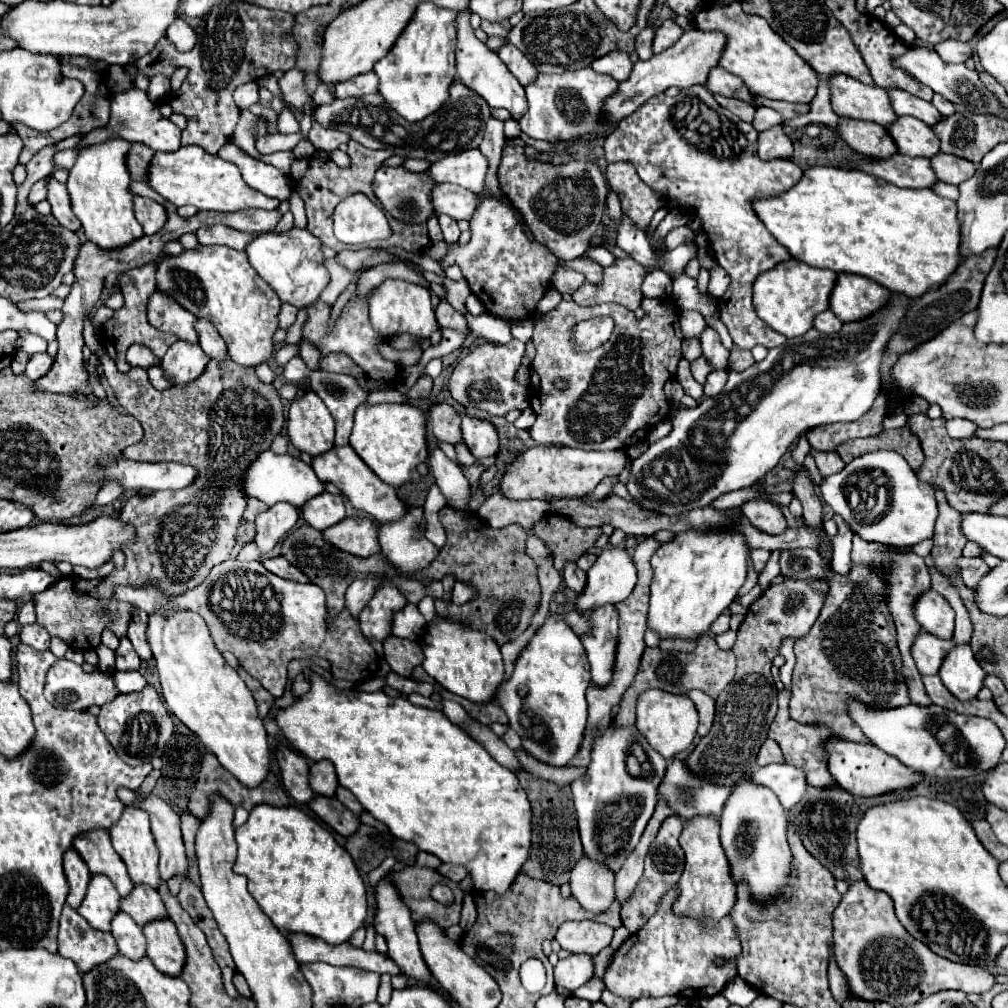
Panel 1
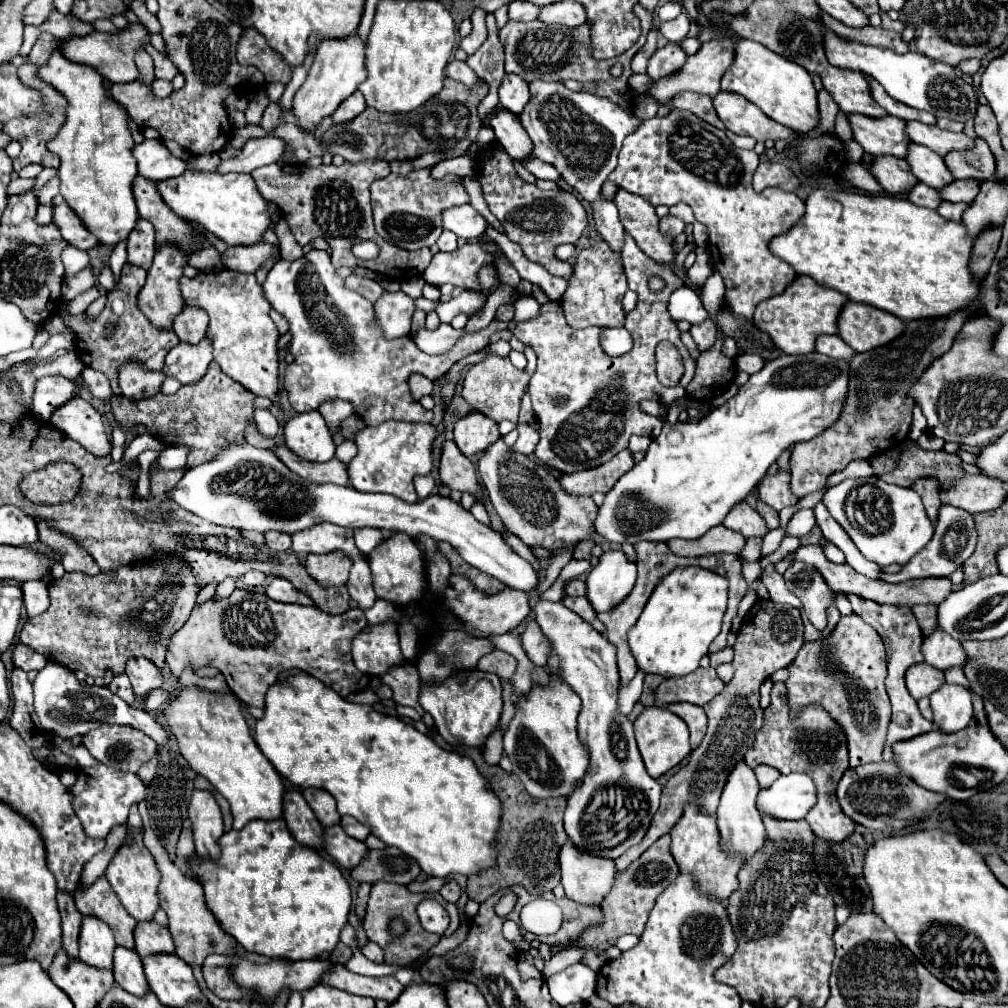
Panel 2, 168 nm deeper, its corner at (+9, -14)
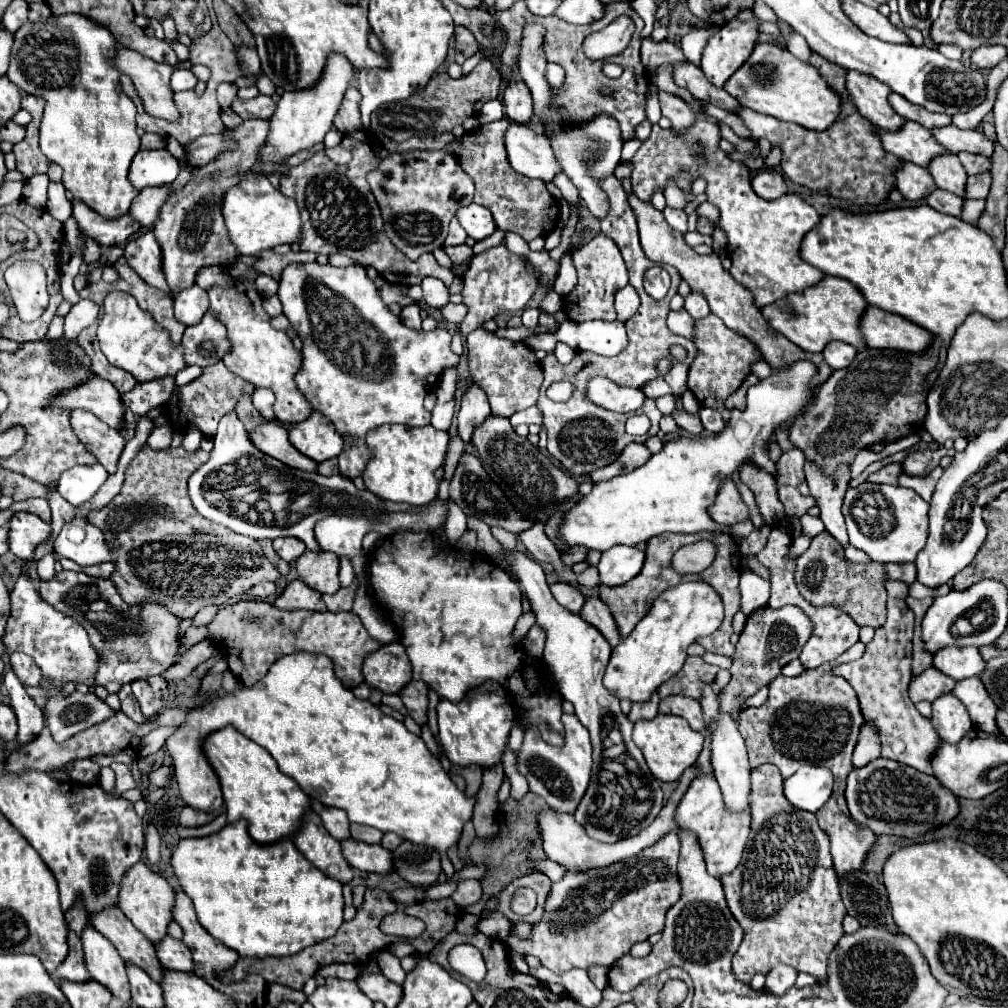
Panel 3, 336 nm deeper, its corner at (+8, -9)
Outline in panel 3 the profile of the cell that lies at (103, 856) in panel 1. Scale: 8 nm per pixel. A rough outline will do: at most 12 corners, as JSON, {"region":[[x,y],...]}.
{"region":[[118,906],[98,914],[94,928],[114,944],[124,964],[162,982],[154,944]]}

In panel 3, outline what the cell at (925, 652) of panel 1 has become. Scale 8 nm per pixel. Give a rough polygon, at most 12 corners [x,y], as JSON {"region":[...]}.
{"region":[[928,668],[910,682],[910,700],[934,702],[956,682]]}

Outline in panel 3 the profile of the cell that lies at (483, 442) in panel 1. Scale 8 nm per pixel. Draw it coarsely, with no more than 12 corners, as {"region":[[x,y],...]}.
{"region":[[472,382],[458,412],[458,432],[472,432],[490,416],[484,390]]}

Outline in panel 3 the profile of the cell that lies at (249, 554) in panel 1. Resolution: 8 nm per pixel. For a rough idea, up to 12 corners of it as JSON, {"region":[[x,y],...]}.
{"region":[[216,606],[202,608],[194,618],[192,626],[208,626],[216,616]]}

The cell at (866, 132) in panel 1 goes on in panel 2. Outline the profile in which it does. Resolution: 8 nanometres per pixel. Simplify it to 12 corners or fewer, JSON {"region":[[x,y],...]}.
{"region":[[871,159],[869,173],[891,195],[917,183],[905,159]]}

